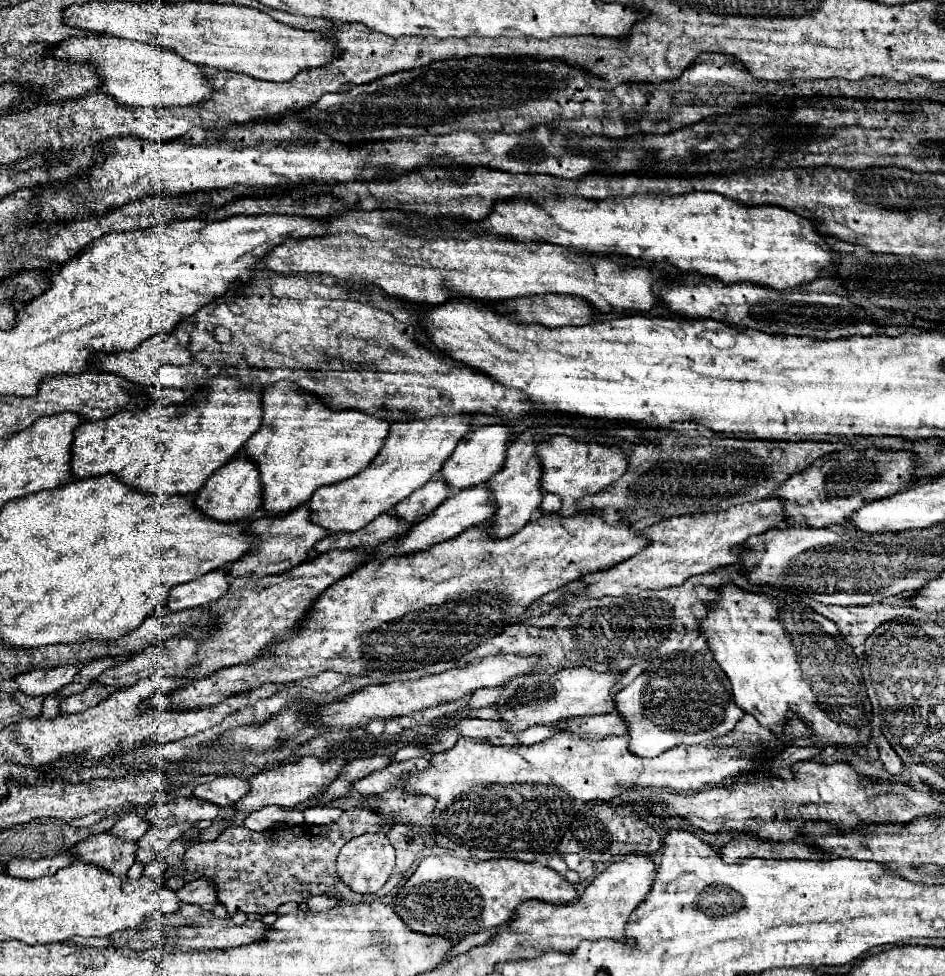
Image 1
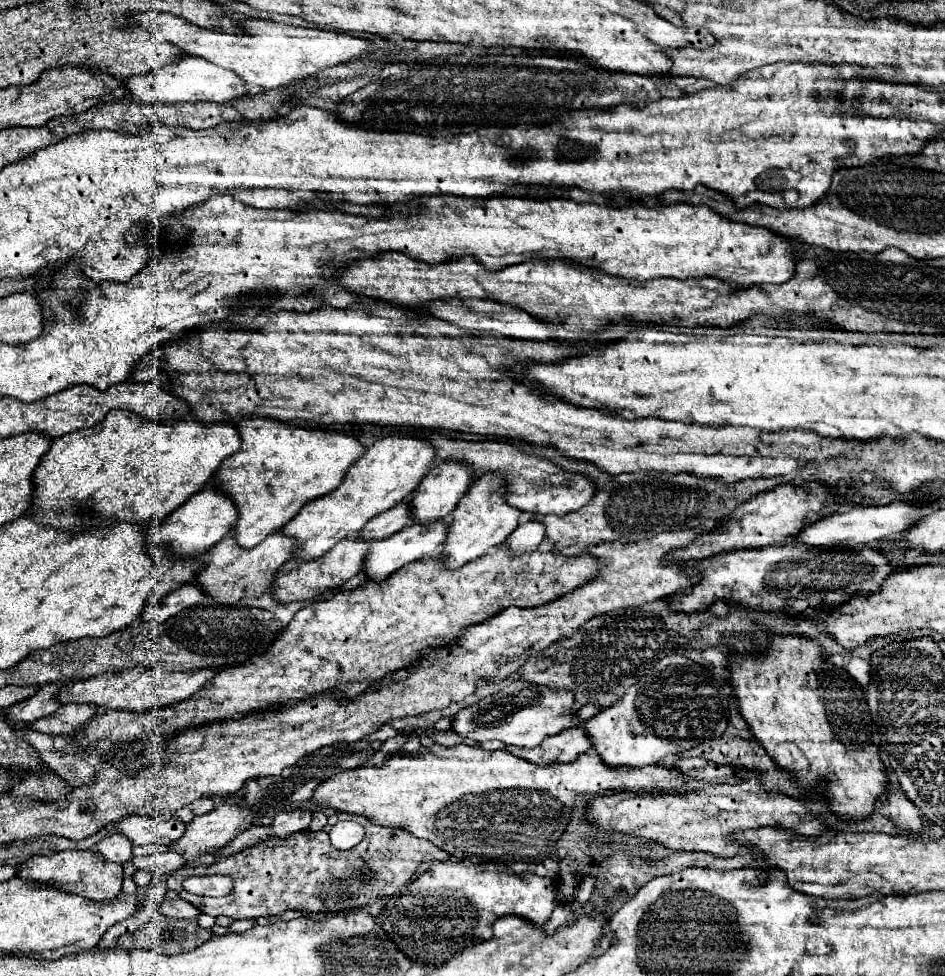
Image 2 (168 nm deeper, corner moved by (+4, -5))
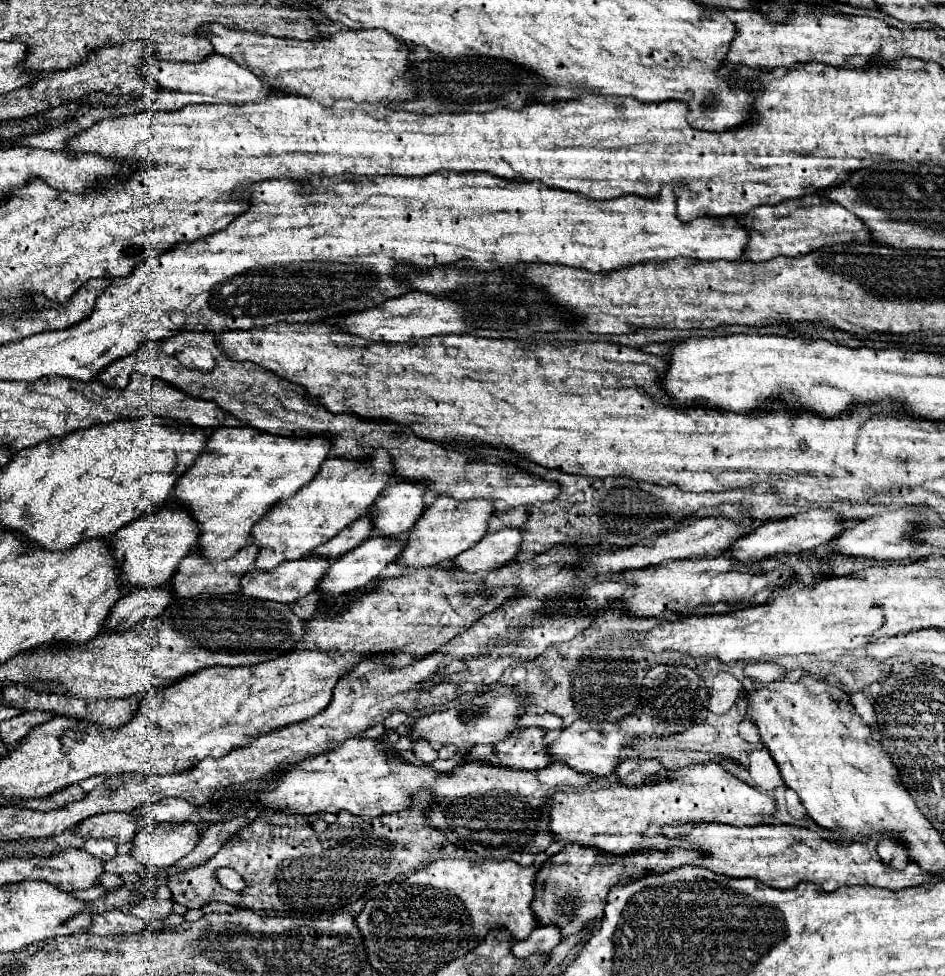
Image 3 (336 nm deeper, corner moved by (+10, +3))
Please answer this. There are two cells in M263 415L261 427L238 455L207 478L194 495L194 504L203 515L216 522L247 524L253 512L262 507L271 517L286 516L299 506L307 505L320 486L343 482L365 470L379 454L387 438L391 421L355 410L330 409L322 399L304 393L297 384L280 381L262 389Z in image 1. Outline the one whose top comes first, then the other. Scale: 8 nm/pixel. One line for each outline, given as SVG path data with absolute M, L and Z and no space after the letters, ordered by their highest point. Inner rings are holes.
M280 381L262 389L263 415L261 427L241 449L257 466L262 482L262 508L271 517L286 516L299 506L307 505L320 486L343 482L365 470L379 454L387 438L391 421L355 410L330 409L322 399L304 393L297 384Z
M238 453L207 478L205 485L194 495L194 504L203 515L216 522L247 524L253 512L262 507L262 482L257 466L245 453Z

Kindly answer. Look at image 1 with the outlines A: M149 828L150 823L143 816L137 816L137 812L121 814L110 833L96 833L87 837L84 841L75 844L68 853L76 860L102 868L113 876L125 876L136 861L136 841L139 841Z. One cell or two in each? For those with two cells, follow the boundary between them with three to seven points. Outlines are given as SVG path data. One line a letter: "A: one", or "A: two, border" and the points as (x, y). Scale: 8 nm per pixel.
A: two, border (110, 833), (121, 839), (135, 842)

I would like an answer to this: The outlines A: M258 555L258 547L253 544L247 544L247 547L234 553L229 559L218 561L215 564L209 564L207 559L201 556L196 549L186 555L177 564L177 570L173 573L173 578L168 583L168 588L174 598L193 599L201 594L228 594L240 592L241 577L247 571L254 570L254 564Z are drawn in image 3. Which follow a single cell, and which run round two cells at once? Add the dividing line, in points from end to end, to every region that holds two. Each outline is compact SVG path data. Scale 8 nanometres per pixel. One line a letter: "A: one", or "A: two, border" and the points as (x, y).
A: one

